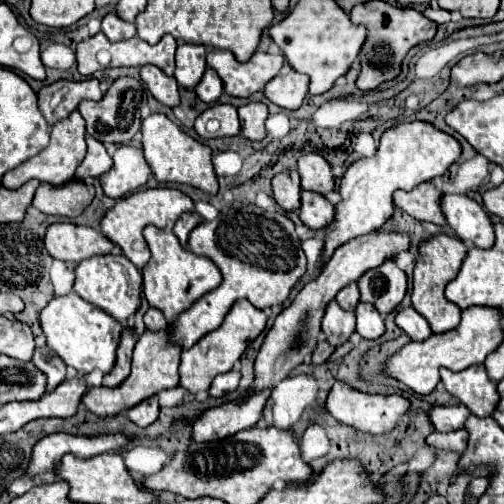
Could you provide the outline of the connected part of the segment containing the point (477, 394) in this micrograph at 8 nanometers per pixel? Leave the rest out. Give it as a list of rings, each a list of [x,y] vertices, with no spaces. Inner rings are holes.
[[[484,364],[470,366],[462,372],[450,372],[448,368],[440,368],[440,378],[446,390],[456,396],[462,404],[470,408],[476,416],[490,416],[498,404],[496,384],[486,376]]]

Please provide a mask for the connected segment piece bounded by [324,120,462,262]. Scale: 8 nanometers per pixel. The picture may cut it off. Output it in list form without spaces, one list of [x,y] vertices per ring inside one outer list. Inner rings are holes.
[[[404,122],[404,124],[398,124],[398,126],[392,126],[388,128],[382,138],[380,138],[380,146],[376,150],[376,154],[372,158],[360,158],[356,160],[344,174],[342,182],[340,182],[340,194],[342,194],[342,202],[336,206],[336,218],[334,222],[330,224],[330,228],[326,230],[326,238],[324,238],[324,244],[326,244],[326,250],[324,250],[324,262],[332,256],[332,252],[348,242],[350,238],[356,238],[356,236],[364,236],[364,234],[370,234],[374,230],[378,230],[394,212],[394,202],[392,202],[392,194],[402,188],[402,190],[412,190],[414,186],[418,186],[420,182],[426,182],[426,180],[432,180],[434,176],[440,176],[444,174],[462,154],[462,146],[456,138],[452,138],[450,134],[438,130],[434,124],[430,122]]]

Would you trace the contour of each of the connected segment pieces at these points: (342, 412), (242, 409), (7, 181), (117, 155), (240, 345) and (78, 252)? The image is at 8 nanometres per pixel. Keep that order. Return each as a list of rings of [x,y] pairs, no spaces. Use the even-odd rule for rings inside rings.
[[[338,380],[328,398],[326,398],[326,412],[330,412],[338,422],[352,426],[354,430],[368,432],[368,434],[382,434],[382,432],[392,432],[398,422],[404,418],[404,414],[410,410],[410,400],[398,394],[382,396],[382,394],[366,394],[356,388],[352,388],[348,382]]]
[[[264,390],[260,394],[254,394],[246,402],[238,398],[234,402],[206,410],[202,418],[198,418],[196,424],[192,426],[192,438],[196,442],[210,442],[210,440],[222,440],[240,430],[252,428],[258,422],[268,396],[270,396],[270,390]]]
[[[72,112],[66,120],[62,122],[56,122],[52,126],[52,134],[50,134],[50,144],[48,148],[44,148],[40,154],[36,154],[32,160],[26,160],[24,164],[20,164],[18,168],[10,170],[4,178],[2,178],[2,186],[6,188],[18,188],[22,186],[24,182],[36,178],[40,182],[48,182],[48,184],[54,184],[54,186],[60,186],[60,184],[66,184],[74,178],[76,174],[76,168],[80,166],[82,158],[86,154],[86,142],[84,142],[84,118],[80,116],[80,112]]]
[[[118,146],[112,154],[114,166],[100,176],[100,184],[106,196],[124,198],[146,184],[150,172],[148,162],[144,160],[142,150],[134,146]]]
[[[240,300],[236,302],[230,312],[226,314],[224,322],[220,328],[216,328],[214,332],[206,334],[204,338],[200,338],[192,348],[182,350],[182,362],[180,362],[180,386],[186,388],[192,394],[202,394],[208,392],[212,380],[222,374],[232,370],[234,362],[242,356],[242,352],[246,350],[248,342],[252,338],[256,338],[266,326],[266,314],[258,308],[254,308],[250,302]]]
[[[50,224],[44,236],[46,250],[52,258],[64,262],[80,262],[96,254],[110,254],[114,244],[102,236],[102,232],[90,226],[76,224]]]

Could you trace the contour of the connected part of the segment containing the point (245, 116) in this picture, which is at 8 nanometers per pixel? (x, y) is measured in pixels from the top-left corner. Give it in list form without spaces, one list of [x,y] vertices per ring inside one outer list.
[[[248,102],[238,108],[242,130],[240,134],[248,140],[262,140],[266,136],[264,120],[268,118],[268,108],[262,102]]]

